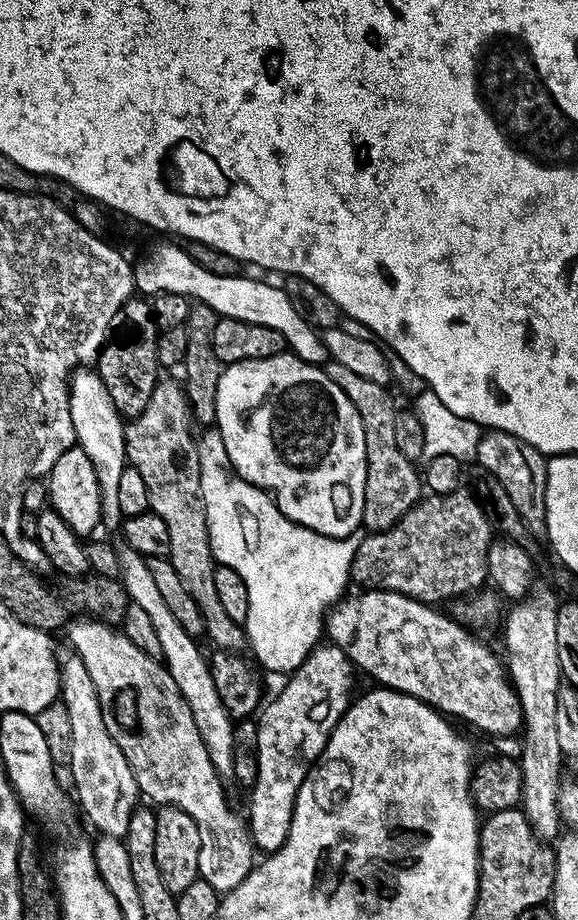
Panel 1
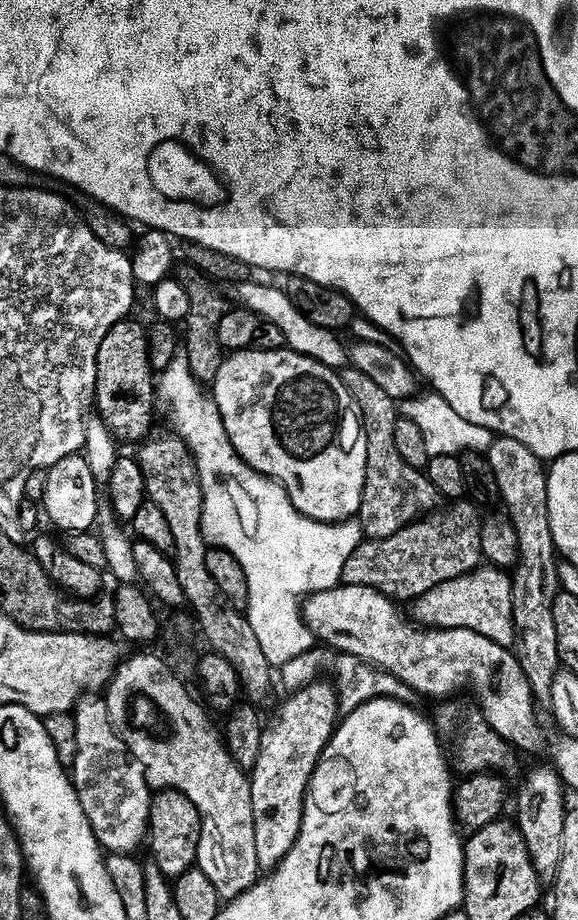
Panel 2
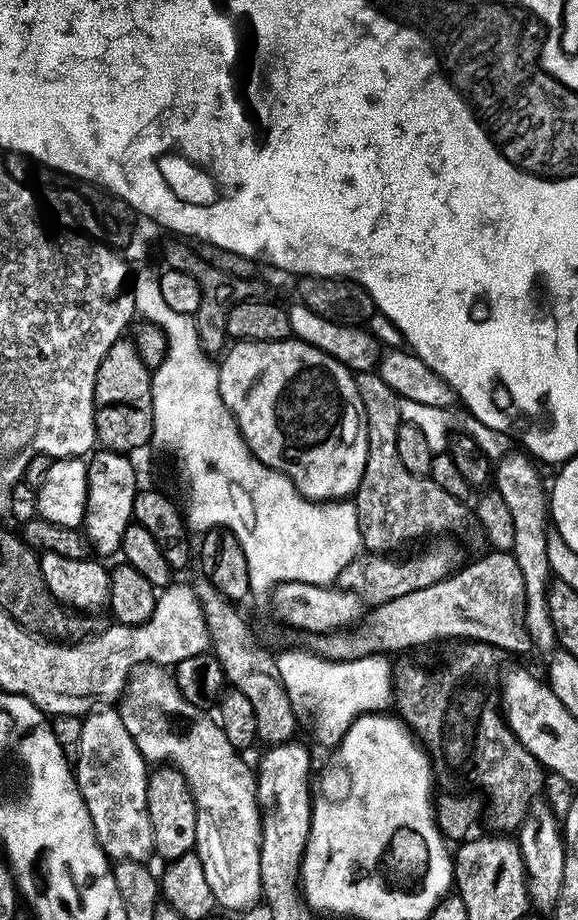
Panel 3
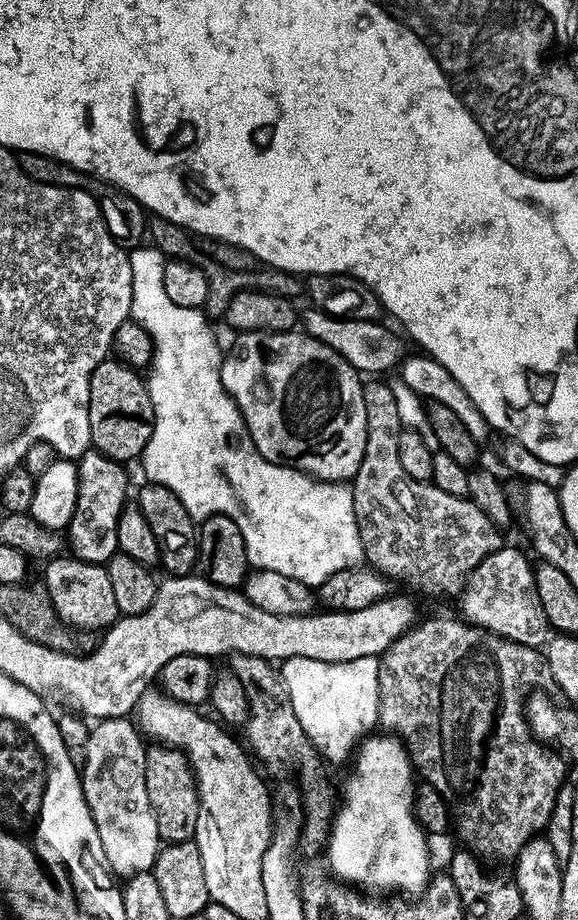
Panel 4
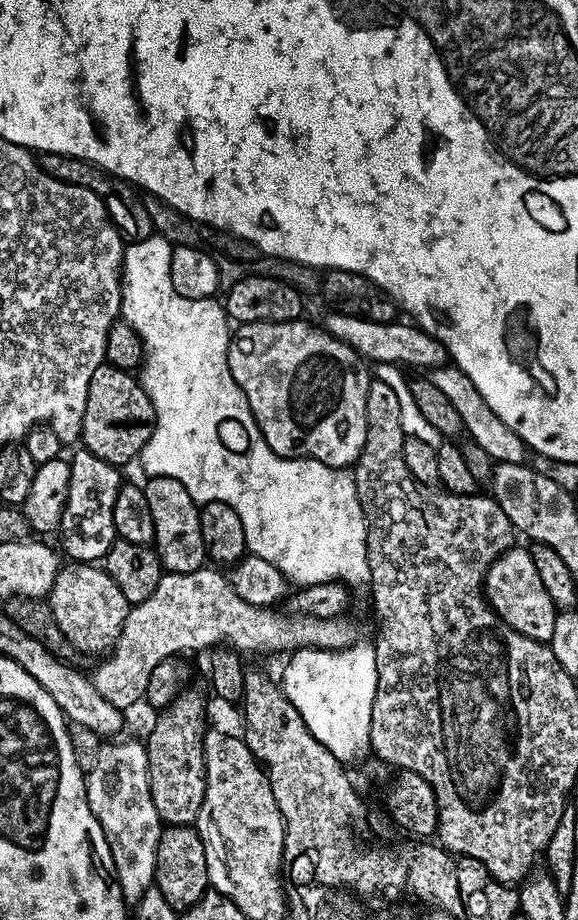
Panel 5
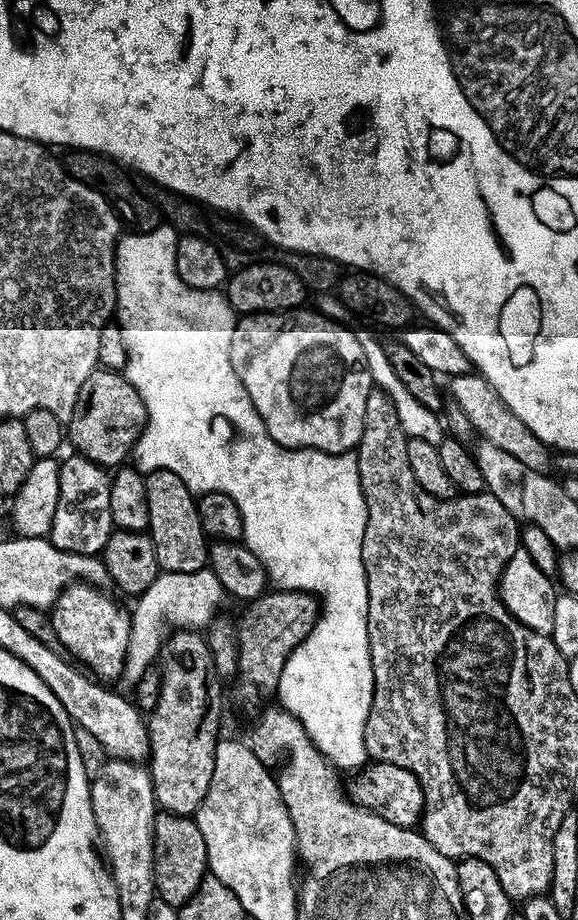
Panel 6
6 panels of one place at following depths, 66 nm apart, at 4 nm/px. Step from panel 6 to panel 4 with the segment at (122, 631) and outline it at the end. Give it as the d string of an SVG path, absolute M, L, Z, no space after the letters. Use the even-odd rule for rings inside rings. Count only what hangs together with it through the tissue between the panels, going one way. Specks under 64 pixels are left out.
M61 554L47 561L43 568L42 584L48 589L50 598L54 602L54 610L58 610L58 614L73 630L83 630L85 633L92 632L95 628L107 630L116 623L120 611L118 601L114 598L110 574L105 565L77 560L71 554Z

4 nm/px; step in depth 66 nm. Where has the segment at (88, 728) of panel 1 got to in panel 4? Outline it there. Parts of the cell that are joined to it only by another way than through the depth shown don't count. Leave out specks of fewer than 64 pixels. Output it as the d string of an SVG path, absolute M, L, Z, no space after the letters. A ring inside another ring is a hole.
M131 719L100 720L91 725L80 785L90 806L94 826L98 826L98 838L102 838L102 850L106 850L109 869L120 878L127 878L135 872L152 871L162 841L154 810L150 806L150 797L146 795L146 744L139 727Z

